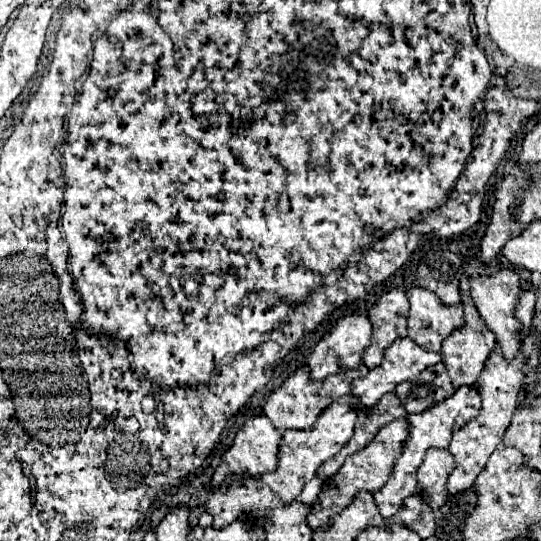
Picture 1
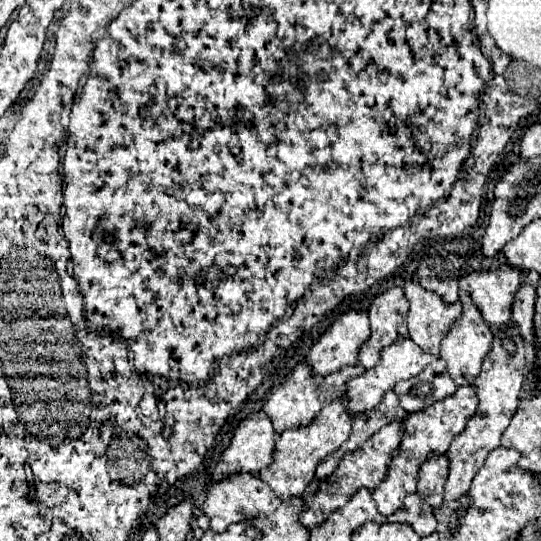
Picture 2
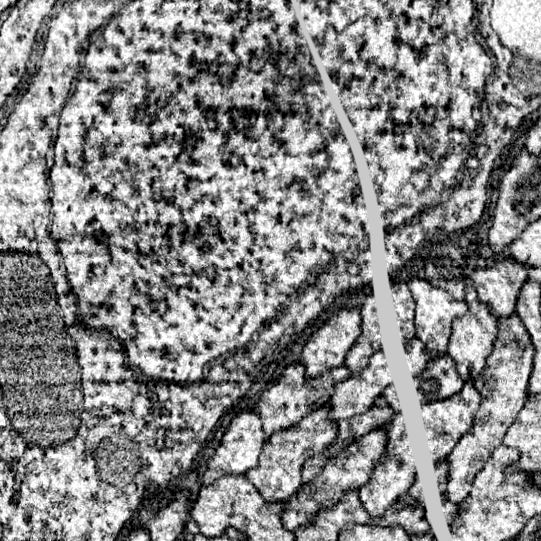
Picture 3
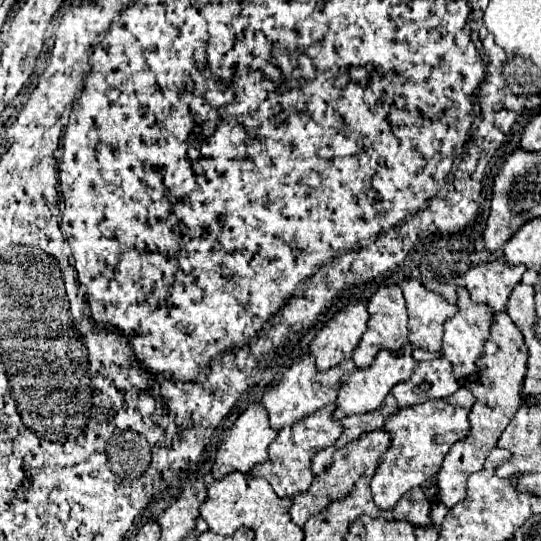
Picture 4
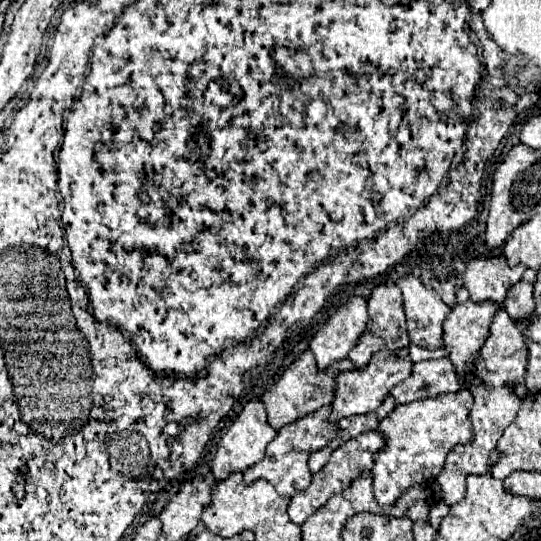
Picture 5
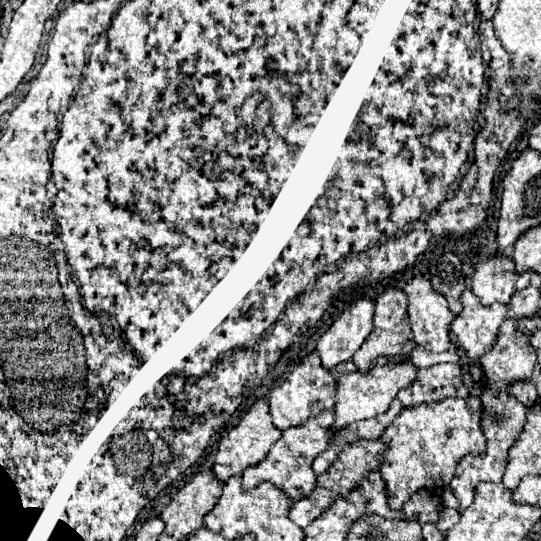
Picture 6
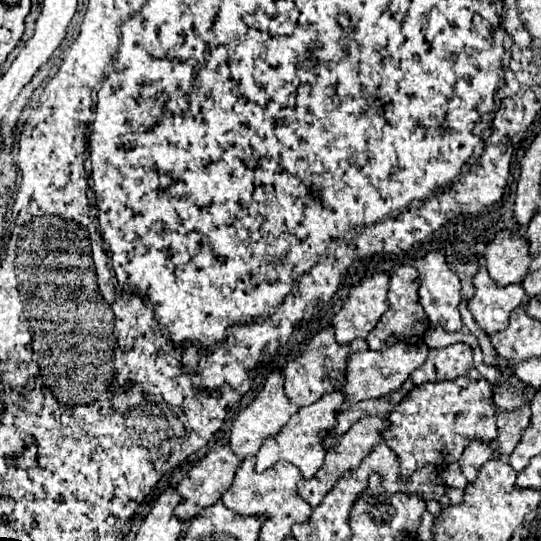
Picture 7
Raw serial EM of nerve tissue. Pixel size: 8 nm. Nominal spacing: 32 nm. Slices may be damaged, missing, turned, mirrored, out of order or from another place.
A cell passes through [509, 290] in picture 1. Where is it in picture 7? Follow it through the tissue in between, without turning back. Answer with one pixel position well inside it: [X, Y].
[508, 258]

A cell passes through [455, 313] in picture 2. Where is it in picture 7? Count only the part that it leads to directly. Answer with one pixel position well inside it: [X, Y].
[440, 289]

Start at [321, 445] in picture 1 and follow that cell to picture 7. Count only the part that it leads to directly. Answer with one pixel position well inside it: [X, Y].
[301, 442]

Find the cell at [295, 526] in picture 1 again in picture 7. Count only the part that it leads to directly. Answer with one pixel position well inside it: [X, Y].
[274, 494]

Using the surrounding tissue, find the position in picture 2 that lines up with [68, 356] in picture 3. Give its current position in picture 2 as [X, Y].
[75, 353]

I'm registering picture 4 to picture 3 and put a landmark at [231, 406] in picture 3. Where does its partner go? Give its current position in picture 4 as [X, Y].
[238, 404]

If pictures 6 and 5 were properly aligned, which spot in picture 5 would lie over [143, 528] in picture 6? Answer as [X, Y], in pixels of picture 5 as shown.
[142, 527]

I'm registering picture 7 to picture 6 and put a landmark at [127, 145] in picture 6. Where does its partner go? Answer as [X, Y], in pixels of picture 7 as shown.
[162, 126]

